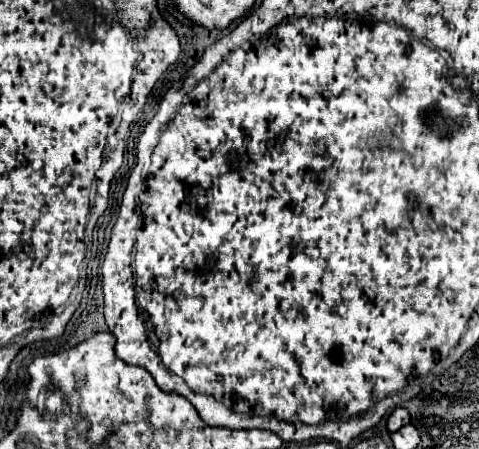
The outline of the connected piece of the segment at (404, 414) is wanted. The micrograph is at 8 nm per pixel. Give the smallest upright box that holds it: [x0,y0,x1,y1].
[387,407,409,433]

